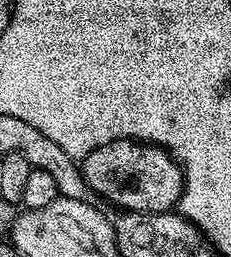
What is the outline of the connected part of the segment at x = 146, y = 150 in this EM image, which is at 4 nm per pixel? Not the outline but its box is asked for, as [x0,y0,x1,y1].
[81,139,182,215]

